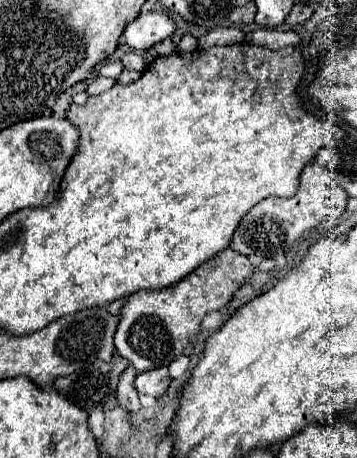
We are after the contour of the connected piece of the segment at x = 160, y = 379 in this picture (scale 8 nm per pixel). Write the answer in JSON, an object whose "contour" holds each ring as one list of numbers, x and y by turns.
{"contour":[[158,367,152,371,144,371,136,375,134,387,138,393,142,395,152,395,156,399,160,399,170,385,170,375,168,375,168,367]]}

